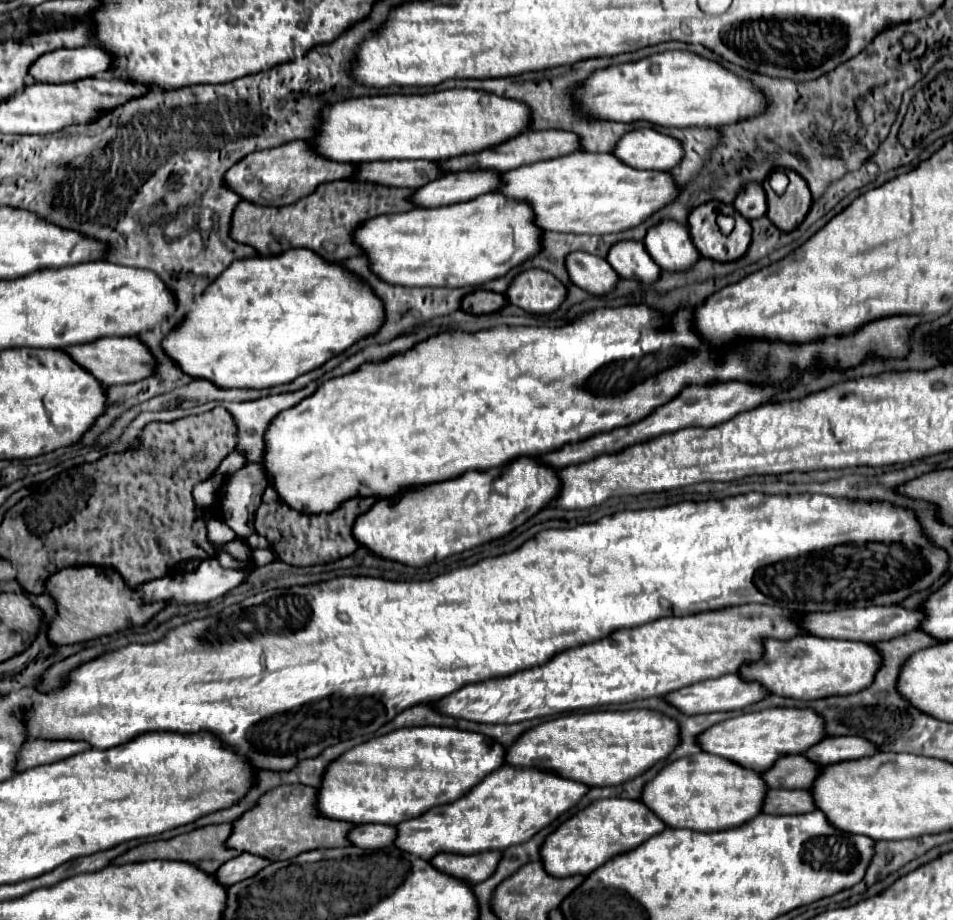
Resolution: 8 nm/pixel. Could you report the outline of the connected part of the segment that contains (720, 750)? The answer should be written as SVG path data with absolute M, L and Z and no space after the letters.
M768 708L760 712L740 714L714 724L698 736L698 746L708 752L736 762L748 770L768 770L778 758L788 754L802 754L814 742L824 738L824 720L810 708Z

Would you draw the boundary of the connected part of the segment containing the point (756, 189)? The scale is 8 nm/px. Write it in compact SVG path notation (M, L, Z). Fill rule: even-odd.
M748 182L742 186L742 190L738 192L738 196L734 198L734 208L746 218L746 220L754 220L766 214L768 206L766 206L766 192L760 184L756 182Z

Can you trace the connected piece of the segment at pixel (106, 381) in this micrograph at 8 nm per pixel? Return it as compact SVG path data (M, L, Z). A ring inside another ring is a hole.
M98 338L98 342L90 342L86 346L66 346L64 352L104 386L138 382L150 376L154 366L150 350L136 338Z

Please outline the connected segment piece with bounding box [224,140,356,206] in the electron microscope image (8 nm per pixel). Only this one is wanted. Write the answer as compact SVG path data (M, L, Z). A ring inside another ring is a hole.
M294 140L270 150L252 152L250 156L244 156L226 172L224 182L242 200L252 202L256 206L288 206L290 202L298 202L298 198L304 198L306 194L316 190L316 186L322 182L350 178L354 170L354 164L332 162L322 156L316 156L308 142Z

